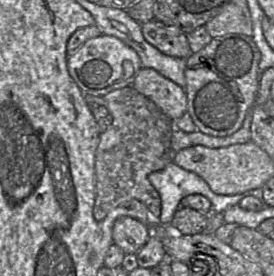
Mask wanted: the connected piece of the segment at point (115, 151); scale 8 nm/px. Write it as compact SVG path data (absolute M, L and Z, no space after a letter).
M132 86L111 91L103 98L112 115L112 123L105 132L100 133L96 150L93 217L101 221L111 210L132 199L139 200L155 217L159 217L161 198L148 176L172 161L174 153L169 137L171 120Z

